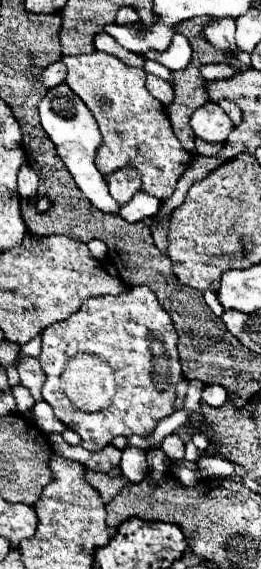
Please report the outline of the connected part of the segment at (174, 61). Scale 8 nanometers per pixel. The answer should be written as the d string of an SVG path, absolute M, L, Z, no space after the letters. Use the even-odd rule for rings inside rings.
M175 35L167 53L155 53L151 49L149 53L143 53L143 57L157 61L157 63L165 65L171 71L177 71L177 69L183 69L183 67L189 65L189 61L191 61L191 45L189 45L189 41L185 41L185 37Z

